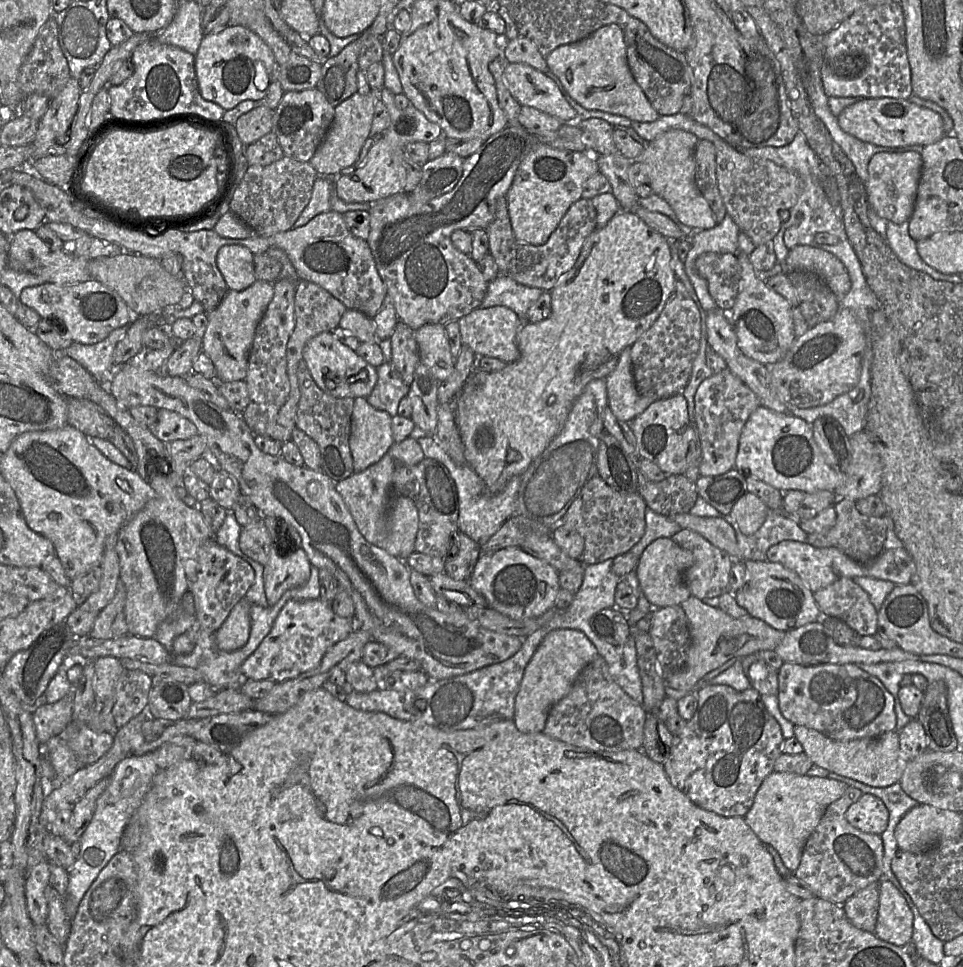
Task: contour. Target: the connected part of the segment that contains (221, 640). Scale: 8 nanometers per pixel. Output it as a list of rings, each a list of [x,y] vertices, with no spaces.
[[[245,598],[241,599],[214,633],[214,642],[220,651],[235,651],[247,643],[250,635],[250,608],[251,604]]]

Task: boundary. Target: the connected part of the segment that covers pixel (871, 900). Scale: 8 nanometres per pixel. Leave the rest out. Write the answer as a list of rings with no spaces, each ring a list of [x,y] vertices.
[[[879,883],[869,884],[858,891],[842,907],[853,926],[874,933],[879,907]]]

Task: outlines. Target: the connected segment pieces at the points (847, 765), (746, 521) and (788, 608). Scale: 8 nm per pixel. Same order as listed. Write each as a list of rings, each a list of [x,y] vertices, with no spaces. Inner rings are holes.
[[[795,725],[794,737],[801,743],[803,752],[813,764],[872,787],[884,788],[900,782],[908,761],[900,751],[899,732],[897,731],[884,733],[876,738],[841,742],[833,740],[817,730]]]
[[[751,492],[743,495],[730,512],[745,535],[754,534],[764,523],[768,513],[769,508]]]
[[[745,560],[747,582],[734,594],[737,604],[747,613],[776,630],[787,632],[822,618],[813,592],[793,571],[779,563]]]

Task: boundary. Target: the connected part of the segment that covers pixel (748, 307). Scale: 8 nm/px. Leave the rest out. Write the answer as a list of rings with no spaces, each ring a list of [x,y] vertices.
[[[738,251],[734,254],[739,264],[739,292],[730,311],[729,320],[737,337],[737,345],[748,358],[764,365],[780,361],[796,340],[792,306],[780,294],[770,289],[754,271],[749,255]]]

